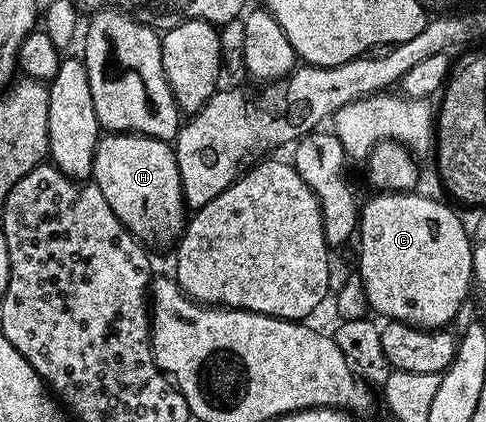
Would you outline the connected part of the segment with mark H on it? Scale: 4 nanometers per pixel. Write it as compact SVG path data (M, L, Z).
M104 133L95 149L91 172L95 186L101 188L101 196L113 208L113 216L136 238L144 243L174 243L183 233L185 203L172 143L144 134Z

